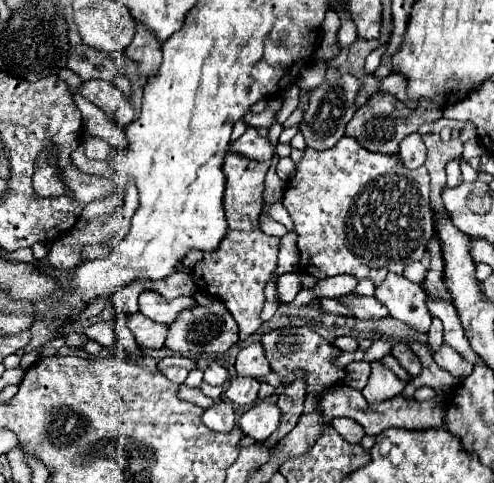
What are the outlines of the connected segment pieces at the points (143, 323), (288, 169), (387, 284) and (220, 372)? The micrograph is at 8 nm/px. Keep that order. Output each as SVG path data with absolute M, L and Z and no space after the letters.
M141 312L129 316L127 326L133 332L139 348L155 348L155 350L163 348L165 338L167 338L167 326L153 322L151 318L143 316Z
M287 156L287 158L281 158L279 164L277 164L277 176L287 182L287 180L295 174L295 168L297 168L297 166L295 166L295 162L293 162L289 156Z
M387 274L385 282L375 290L375 298L387 306L393 318L417 328L419 332L429 330L431 318L425 310L425 292L419 284L401 274Z
M211 362L209 368L205 370L205 378L203 380L207 384L211 384L211 386L223 386L227 382L227 378L229 378L229 370L219 362Z

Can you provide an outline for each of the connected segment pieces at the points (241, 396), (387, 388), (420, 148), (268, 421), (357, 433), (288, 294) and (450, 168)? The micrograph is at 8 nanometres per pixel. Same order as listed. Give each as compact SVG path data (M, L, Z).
M237 376L231 380L225 398L235 402L237 406L249 406L259 400L259 382L249 376Z
M381 360L371 362L371 376L367 386L363 388L363 396L369 404L381 402L385 398L393 398L401 394L403 388L405 388L405 382L401 382L389 366L385 366Z
M415 132L415 134L409 134L403 142L401 142L401 148L397 152L397 158L399 162L409 168L409 170L415 170L419 166L425 164L425 156L427 156L427 150L425 150L425 144L421 140L421 136Z
M263 400L251 406L245 414L241 414L239 426L247 436L261 442L261 438L269 438L277 430L279 418L281 418L281 410L277 408L277 404Z
M337 418L337 420L333 420L333 428L345 438L345 440L349 440L351 444L359 444L361 442L361 438L365 436L365 430L361 430L361 426L357 424L357 422L353 422L351 418Z
M297 272L283 274L277 282L277 294L281 296L283 302L293 302L293 298L297 296L299 290L301 290L301 282L297 278Z
M449 162L447 164L447 186L459 186L463 182L463 178L461 178L461 170L459 170L459 162Z

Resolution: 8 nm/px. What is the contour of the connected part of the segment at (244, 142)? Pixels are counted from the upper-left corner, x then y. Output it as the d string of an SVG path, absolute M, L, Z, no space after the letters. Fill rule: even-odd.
M247 128L247 132L231 144L231 150L237 150L237 154L245 154L247 158L257 158L257 160L271 160L275 154L275 148L267 138L259 136L255 128Z

